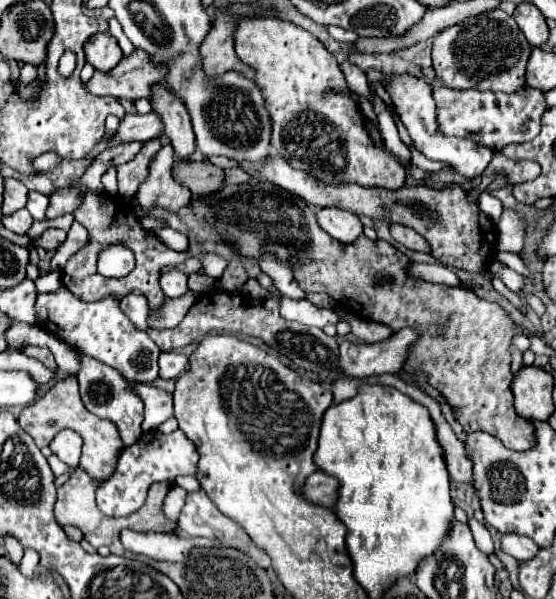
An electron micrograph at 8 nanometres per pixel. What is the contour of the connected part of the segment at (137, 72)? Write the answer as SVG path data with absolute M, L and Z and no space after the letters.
M134 51L128 59L122 59L110 73L94 71L92 79L84 83L86 91L94 95L112 95L118 99L150 97L150 87L164 79L164 69L150 63L144 51Z

